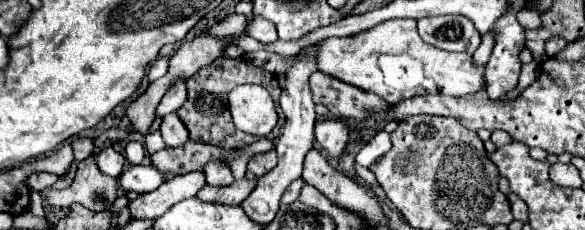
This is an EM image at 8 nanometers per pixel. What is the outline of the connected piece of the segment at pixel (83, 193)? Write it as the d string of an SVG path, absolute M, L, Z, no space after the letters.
M95 155L77 163L73 183L63 191L51 191L45 201L55 207L69 207L79 203L91 211L103 211L117 199L117 179L103 175L95 163Z

